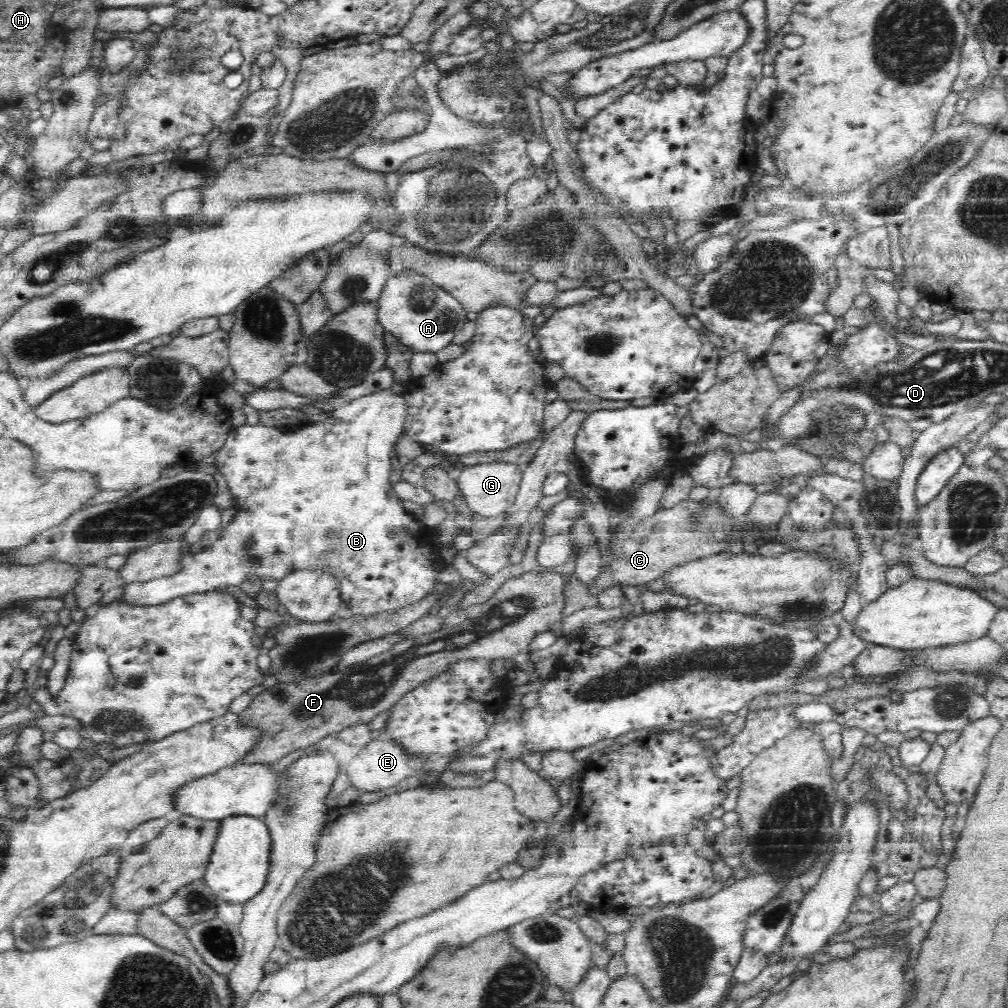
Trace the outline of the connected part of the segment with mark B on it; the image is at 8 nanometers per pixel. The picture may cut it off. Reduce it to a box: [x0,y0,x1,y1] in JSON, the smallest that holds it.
[118,389,444,616]

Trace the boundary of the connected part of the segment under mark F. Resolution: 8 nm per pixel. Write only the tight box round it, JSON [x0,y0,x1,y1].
[240,572,564,762]

